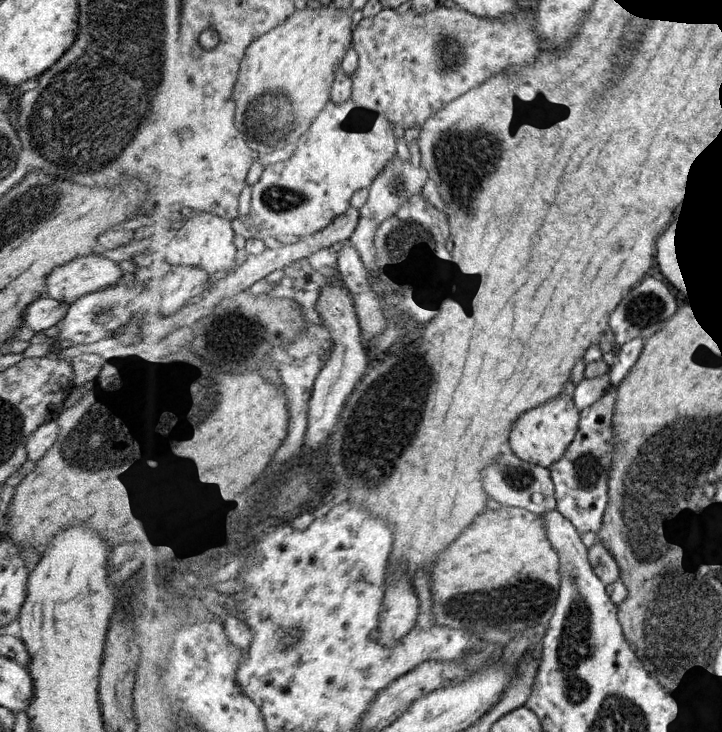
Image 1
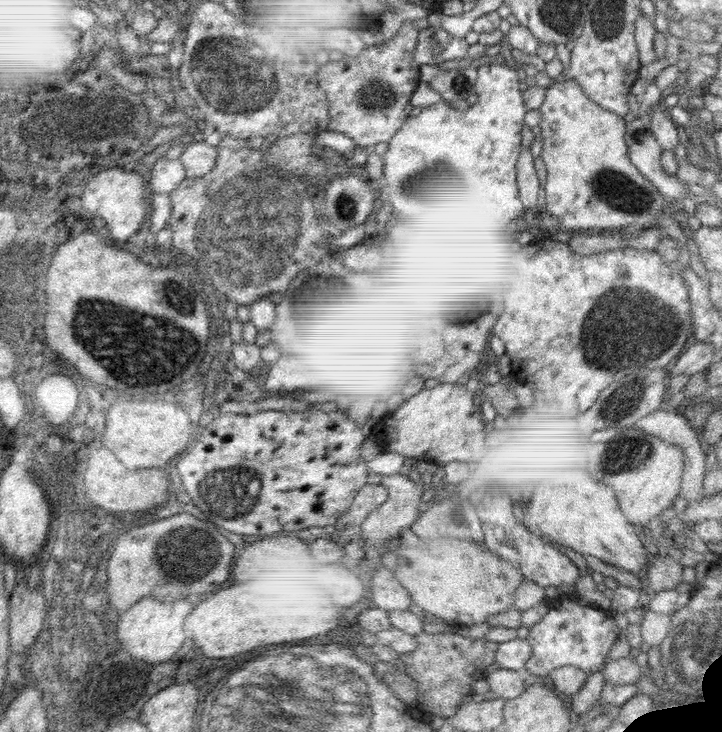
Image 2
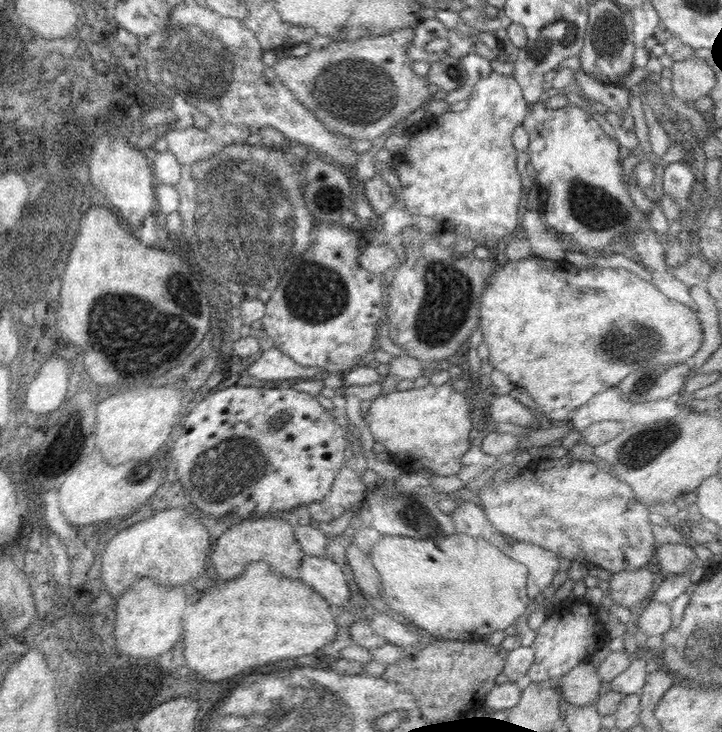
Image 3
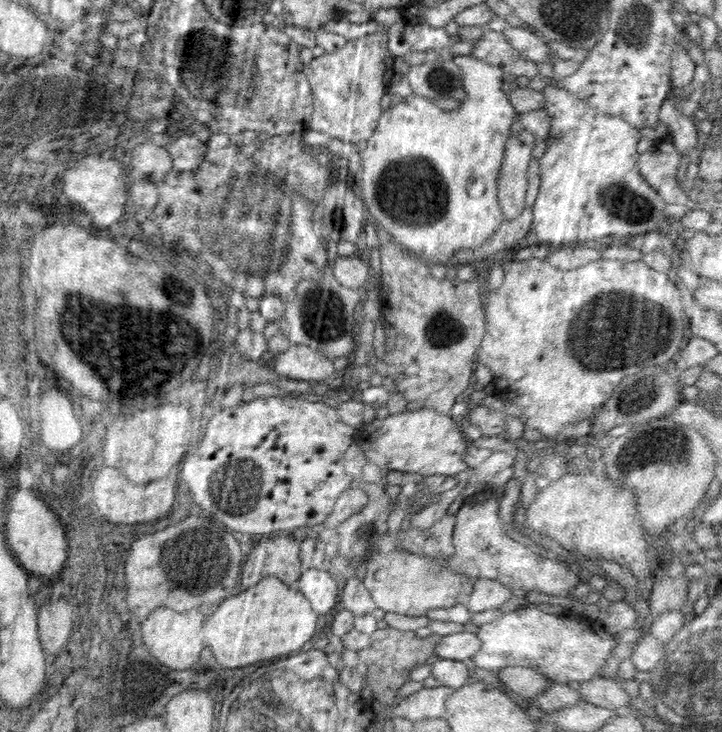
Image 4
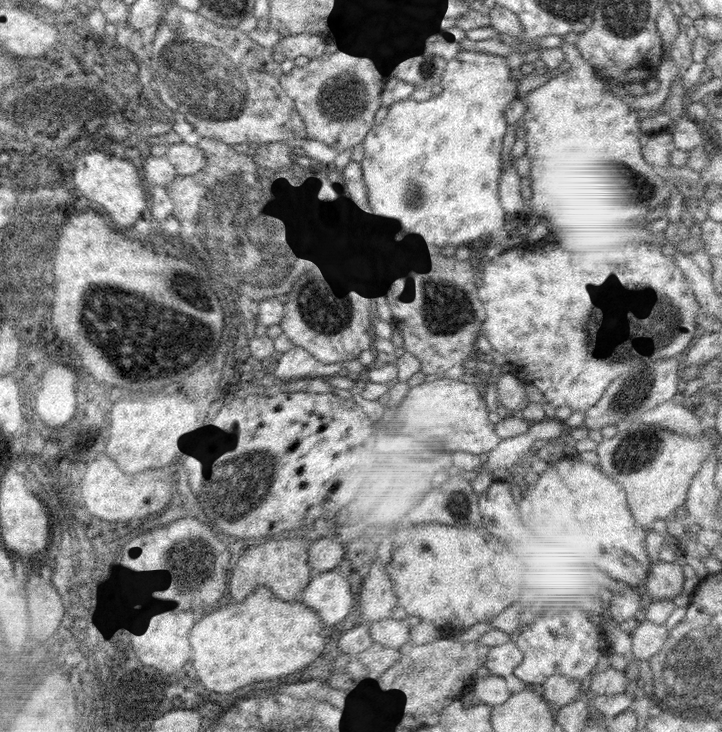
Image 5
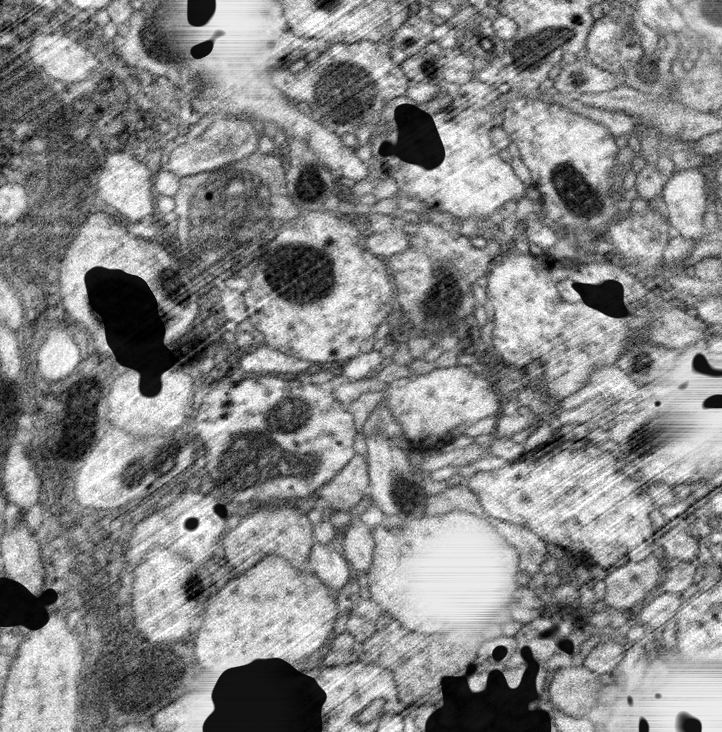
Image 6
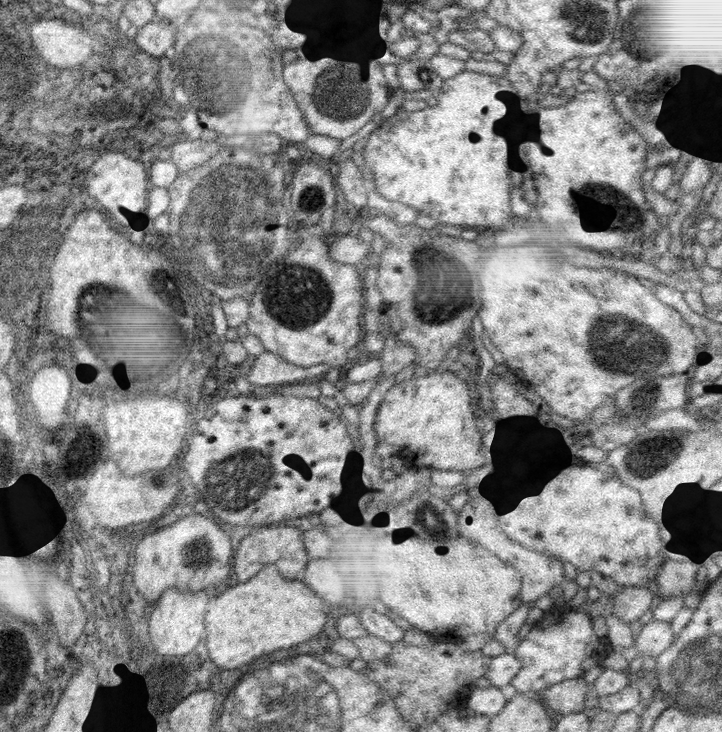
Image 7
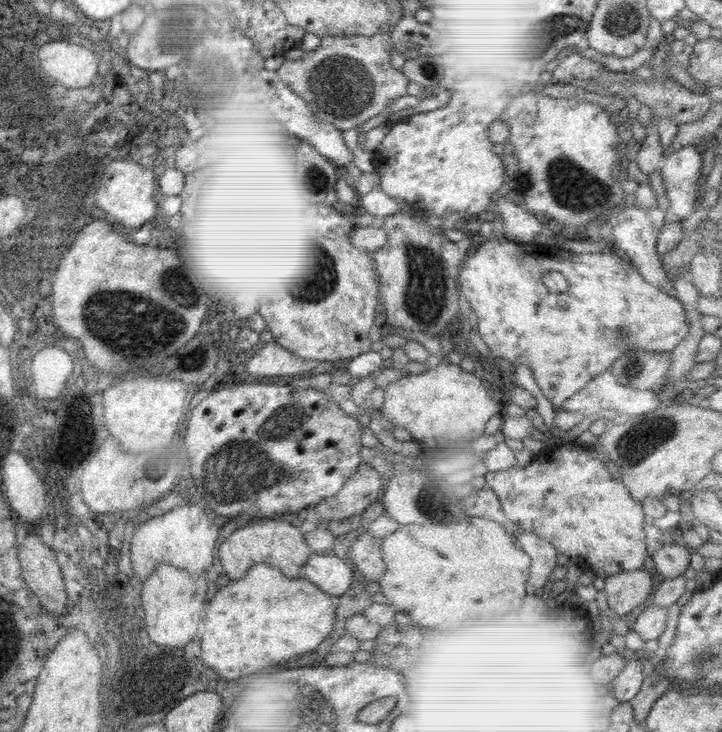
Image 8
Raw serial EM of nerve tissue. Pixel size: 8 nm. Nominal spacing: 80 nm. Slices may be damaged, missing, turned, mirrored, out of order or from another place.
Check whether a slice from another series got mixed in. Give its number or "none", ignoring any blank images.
1

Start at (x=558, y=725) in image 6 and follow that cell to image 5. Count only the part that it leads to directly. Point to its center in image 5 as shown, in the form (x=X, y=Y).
(x=572, y=718)

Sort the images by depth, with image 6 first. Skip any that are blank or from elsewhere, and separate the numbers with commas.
6, 8, 3, 7, 5, 2, 4

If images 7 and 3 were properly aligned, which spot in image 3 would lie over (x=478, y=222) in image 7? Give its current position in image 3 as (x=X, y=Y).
(x=492, y=240)

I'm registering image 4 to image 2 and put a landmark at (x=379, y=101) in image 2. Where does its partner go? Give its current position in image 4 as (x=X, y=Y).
(x=357, y=96)

